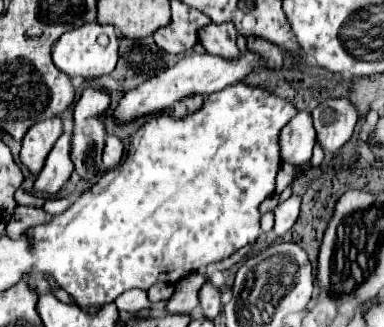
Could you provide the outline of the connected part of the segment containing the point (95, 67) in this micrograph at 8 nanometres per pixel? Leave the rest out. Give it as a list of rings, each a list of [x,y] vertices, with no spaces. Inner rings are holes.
[[[90,22],[90,24],[84,24],[72,32],[66,32],[62,34],[62,38],[54,44],[54,50],[52,50],[52,58],[54,58],[54,64],[66,72],[70,78],[74,76],[82,76],[82,78],[100,78],[104,74],[110,74],[118,62],[118,36],[116,36],[116,30],[114,26],[110,24],[98,24],[98,22]],[[100,34],[106,34],[110,38],[110,42],[106,46],[100,46],[98,44],[98,36]]]

